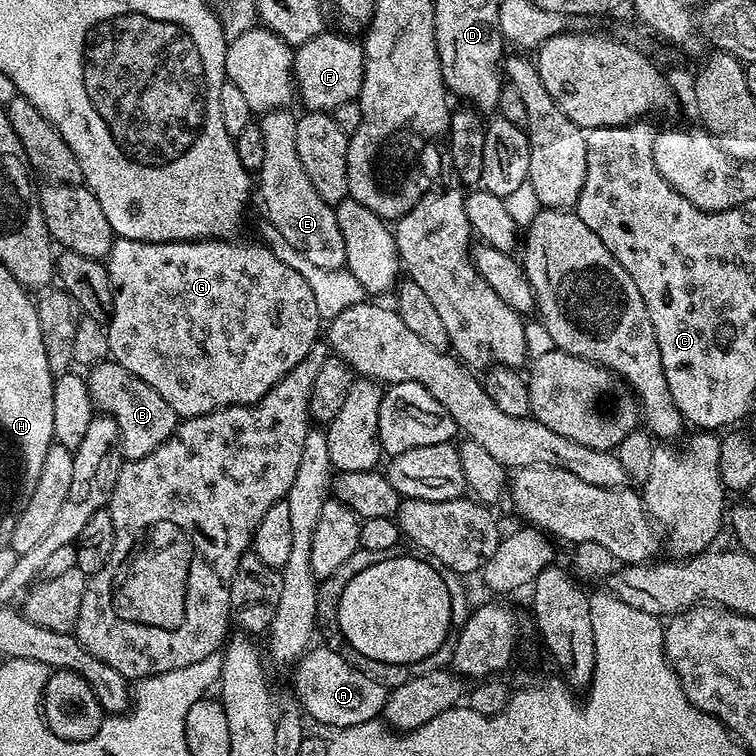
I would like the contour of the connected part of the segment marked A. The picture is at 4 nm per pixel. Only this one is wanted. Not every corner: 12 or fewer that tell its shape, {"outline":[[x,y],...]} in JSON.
{"outline":[[334,649],[294,664],[299,707],[336,730],[377,719],[389,689]]}

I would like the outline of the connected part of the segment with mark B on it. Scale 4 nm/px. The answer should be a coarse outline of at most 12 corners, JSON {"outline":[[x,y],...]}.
{"outline":[[109,358],[91,365],[89,396],[137,460],[178,417],[142,378]]}

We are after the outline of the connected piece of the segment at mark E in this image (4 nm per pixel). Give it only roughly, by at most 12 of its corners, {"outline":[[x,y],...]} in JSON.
{"outline":[[263,113],[258,192],[316,270],[345,267],[333,205],[298,162],[297,117]]}

